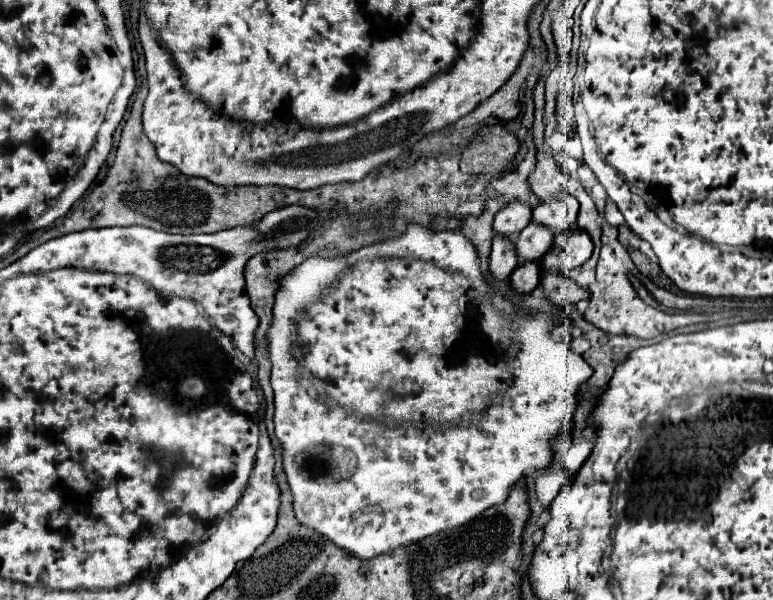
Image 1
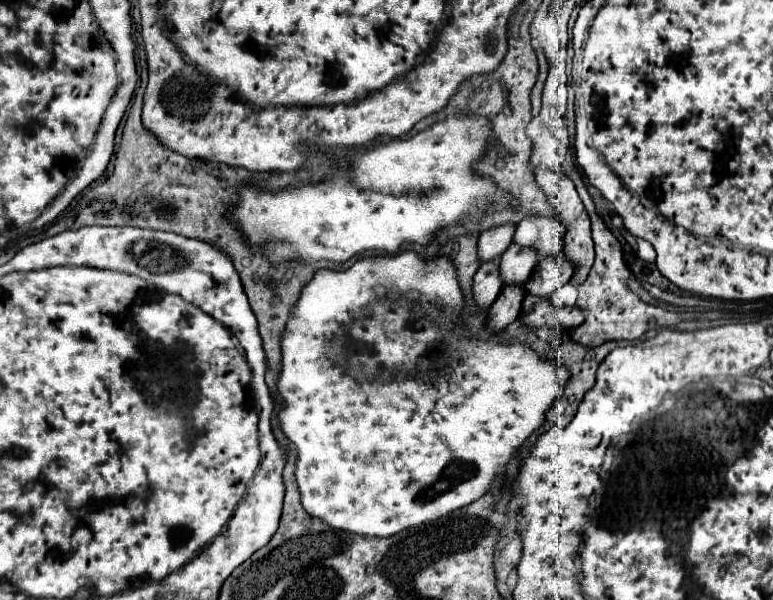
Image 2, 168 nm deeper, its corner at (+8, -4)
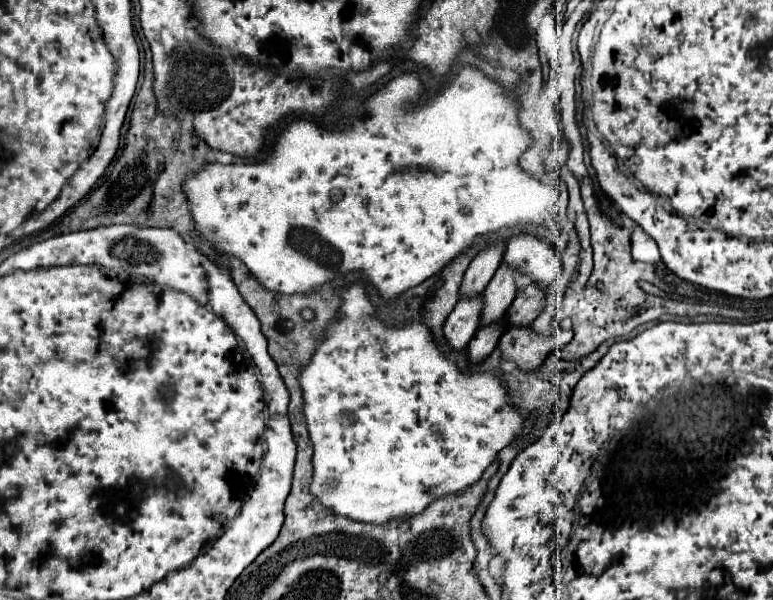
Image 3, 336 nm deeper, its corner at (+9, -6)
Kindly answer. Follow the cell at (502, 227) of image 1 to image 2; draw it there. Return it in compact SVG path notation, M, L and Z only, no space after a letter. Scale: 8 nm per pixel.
M502 224L502 226L494 226L494 228L484 230L478 238L480 260L486 262L486 260L498 258L512 244L514 230L516 230L514 224Z

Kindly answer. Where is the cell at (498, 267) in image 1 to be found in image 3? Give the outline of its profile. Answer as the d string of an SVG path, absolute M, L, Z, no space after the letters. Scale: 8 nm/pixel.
M463 298L457 302L455 310L447 316L443 324L443 334L455 352L467 348L469 340L479 328L481 318L481 298Z

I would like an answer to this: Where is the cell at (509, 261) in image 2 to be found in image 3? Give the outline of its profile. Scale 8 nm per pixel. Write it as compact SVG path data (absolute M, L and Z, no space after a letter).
M499 266L493 280L481 294L481 298L483 298L483 310L479 326L489 326L503 320L511 302L515 300L515 270Z

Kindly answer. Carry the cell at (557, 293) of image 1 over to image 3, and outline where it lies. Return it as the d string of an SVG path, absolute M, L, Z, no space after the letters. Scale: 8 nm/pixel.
M507 328L501 334L497 348L501 358L509 358L519 366L519 370L531 372L543 364L549 352L563 348L571 338L571 330L555 330L551 336L543 336L531 328Z

